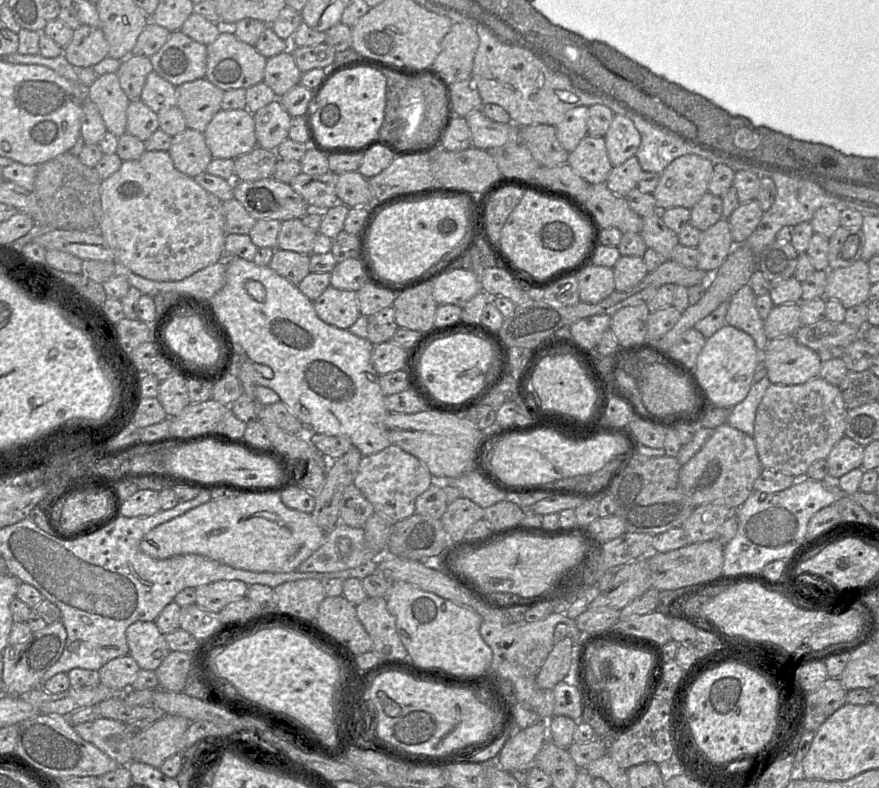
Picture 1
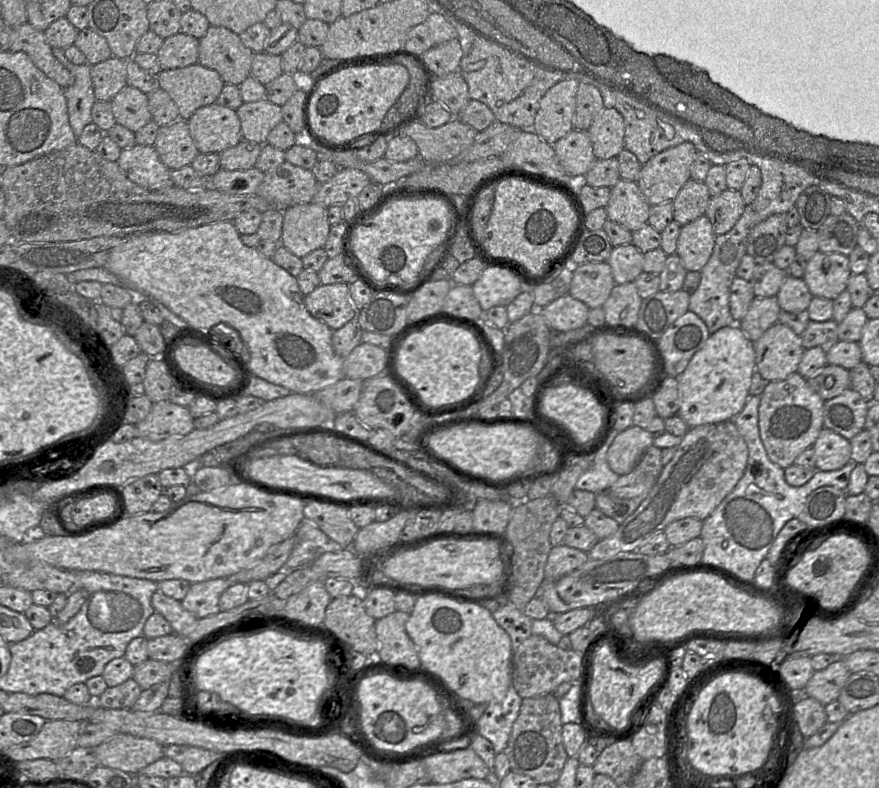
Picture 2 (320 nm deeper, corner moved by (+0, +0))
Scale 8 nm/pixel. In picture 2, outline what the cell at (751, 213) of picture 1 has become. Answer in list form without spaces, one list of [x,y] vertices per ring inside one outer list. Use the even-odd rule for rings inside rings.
[[[726,189],[719,196],[712,197],[705,215],[710,220],[715,234],[729,232],[742,216],[746,204],[740,191]]]

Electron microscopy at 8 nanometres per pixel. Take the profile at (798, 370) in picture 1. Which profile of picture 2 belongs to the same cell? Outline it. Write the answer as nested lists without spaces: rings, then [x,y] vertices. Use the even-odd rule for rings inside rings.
[[[777,322],[754,342],[755,370],[769,382],[796,373],[805,348],[801,335]]]

